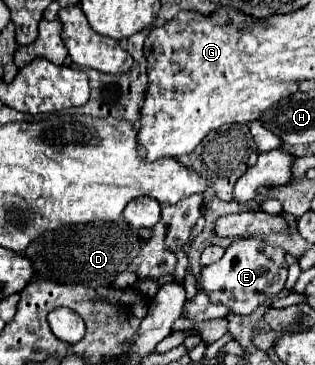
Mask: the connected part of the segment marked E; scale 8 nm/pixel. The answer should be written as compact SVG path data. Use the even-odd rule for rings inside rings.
M261 236L233 240L225 248L225 256L215 264L205 266L201 272L201 288L209 294L211 302L215 304L223 302L235 314L251 314L263 302L269 304L271 300L275 300L283 290L285 280L287 280L285 250L275 244L267 244Z

